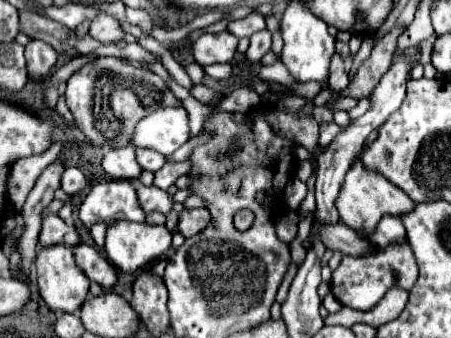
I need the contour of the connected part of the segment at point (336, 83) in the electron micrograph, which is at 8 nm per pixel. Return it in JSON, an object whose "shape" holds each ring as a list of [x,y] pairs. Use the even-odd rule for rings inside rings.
{"shape":[[[337,53],[331,59],[331,67],[329,67],[329,87],[335,91],[343,91],[349,83],[349,77],[345,73],[343,65],[337,65]]]}

